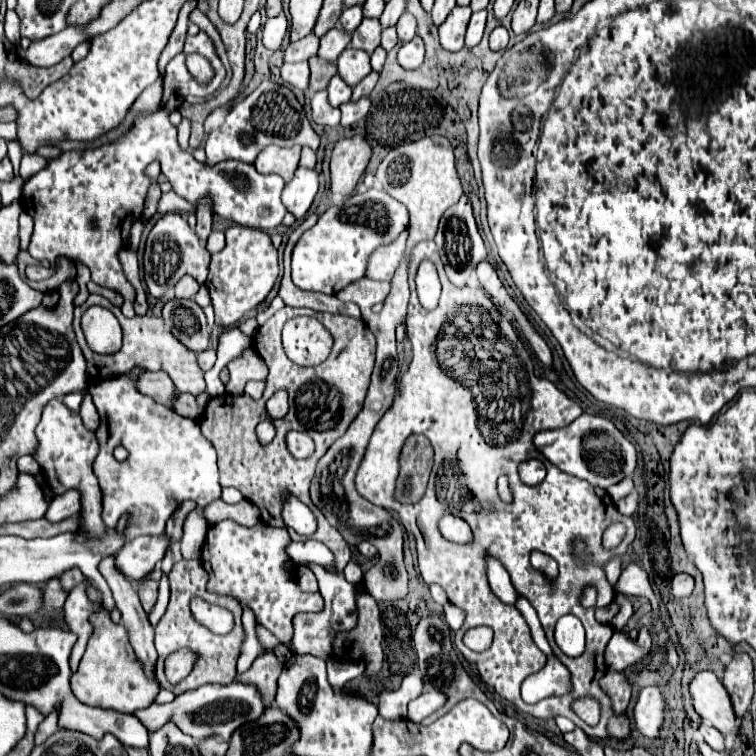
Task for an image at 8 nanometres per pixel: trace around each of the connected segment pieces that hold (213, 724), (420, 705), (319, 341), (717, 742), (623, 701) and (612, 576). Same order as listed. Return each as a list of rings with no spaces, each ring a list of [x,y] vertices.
[[[232,682],[232,684],[226,684],[226,686],[204,684],[196,690],[188,690],[188,692],[178,694],[168,704],[150,704],[148,708],[136,710],[134,716],[146,726],[148,732],[156,732],[166,722],[174,722],[182,732],[190,734],[198,742],[202,742],[210,736],[228,742],[230,732],[234,732],[234,728],[242,726],[248,720],[256,720],[262,712],[264,712],[264,704],[262,704],[262,696],[258,696],[258,690],[252,684]]]
[[[430,690],[420,694],[416,700],[412,700],[408,704],[408,718],[414,722],[420,722],[422,718],[430,716],[432,712],[436,712],[438,708],[442,708],[446,704],[446,694],[440,690]]]
[[[304,320],[300,322],[294,332],[290,332],[292,344],[288,344],[288,356],[302,366],[316,366],[326,360],[332,348],[330,334],[322,330],[322,326],[316,320]]]
[[[700,726],[698,730],[700,730],[700,734],[704,736],[704,740],[706,740],[714,750],[724,750],[724,736],[722,736],[716,728],[712,728],[712,726]]]
[[[610,672],[610,676],[604,676],[600,680],[600,686],[610,696],[613,710],[625,712],[630,702],[630,684],[626,676],[620,672]]]
[[[612,558],[604,564],[604,572],[606,572],[606,578],[610,584],[616,584],[620,572],[622,572],[622,558]]]

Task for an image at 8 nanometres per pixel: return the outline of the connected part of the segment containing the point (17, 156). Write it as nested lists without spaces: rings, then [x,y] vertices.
[[[18,141],[8,142],[8,153],[7,153],[14,169],[14,175],[19,176],[20,160],[23,156],[22,148]]]

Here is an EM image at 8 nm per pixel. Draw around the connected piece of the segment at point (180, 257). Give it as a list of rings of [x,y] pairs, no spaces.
[[[164,214],[158,218],[154,228],[148,234],[146,248],[144,248],[144,282],[148,292],[154,298],[160,298],[168,288],[172,288],[184,274],[194,276],[200,284],[208,276],[210,254],[206,246],[198,240],[198,236],[190,230],[186,218],[182,214]]]

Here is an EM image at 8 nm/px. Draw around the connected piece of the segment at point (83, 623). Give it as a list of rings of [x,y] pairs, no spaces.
[[[74,588],[74,592],[68,594],[66,604],[64,604],[64,624],[68,626],[70,632],[74,632],[78,636],[72,654],[70,654],[70,670],[76,672],[78,662],[86,650],[86,642],[90,638],[90,622],[88,616],[94,610],[94,604],[90,604],[90,600],[86,600],[86,592],[84,588]]]

